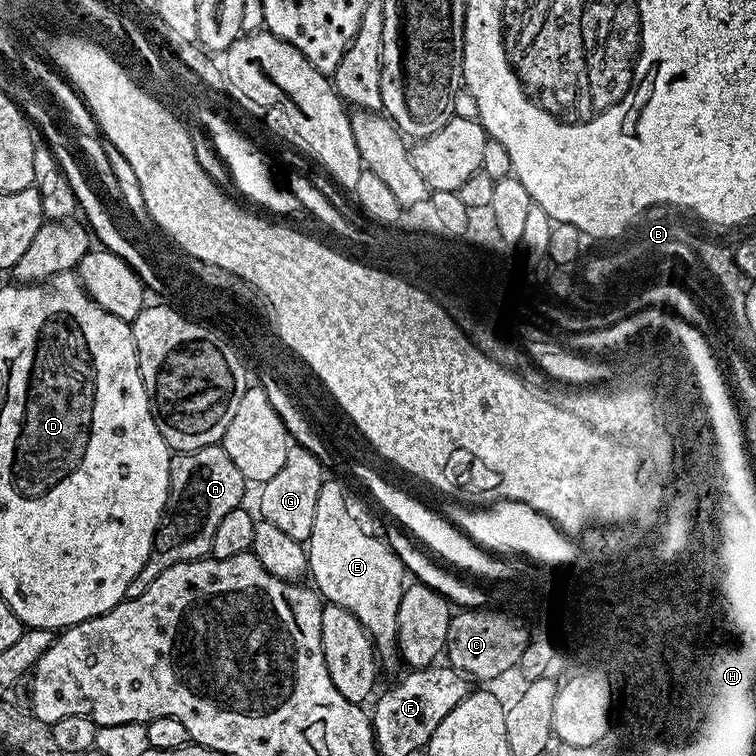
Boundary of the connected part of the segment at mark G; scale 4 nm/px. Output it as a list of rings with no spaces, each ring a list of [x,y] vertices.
[[[298,443],[289,446],[282,470],[278,470],[278,474],[274,474],[274,478],[270,478],[259,489],[259,515],[278,526],[278,530],[290,534],[290,538],[307,542],[314,526],[314,506],[318,506],[318,490],[322,490],[326,479],[326,473],[320,468],[323,468],[322,461],[310,450],[304,449]]]

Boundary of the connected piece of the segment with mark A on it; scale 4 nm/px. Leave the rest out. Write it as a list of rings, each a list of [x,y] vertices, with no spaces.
[[[223,443],[175,453],[170,466],[168,501],[164,507],[166,526],[159,529],[146,566],[138,570],[138,578],[134,578],[130,586],[126,586],[126,597],[138,598],[138,594],[142,594],[146,586],[150,586],[150,582],[154,582],[158,574],[162,574],[162,570],[170,570],[170,566],[205,559],[212,551],[214,530],[218,530],[222,518],[226,518],[230,510],[245,503],[244,487],[246,481],[242,470],[234,466]]]

